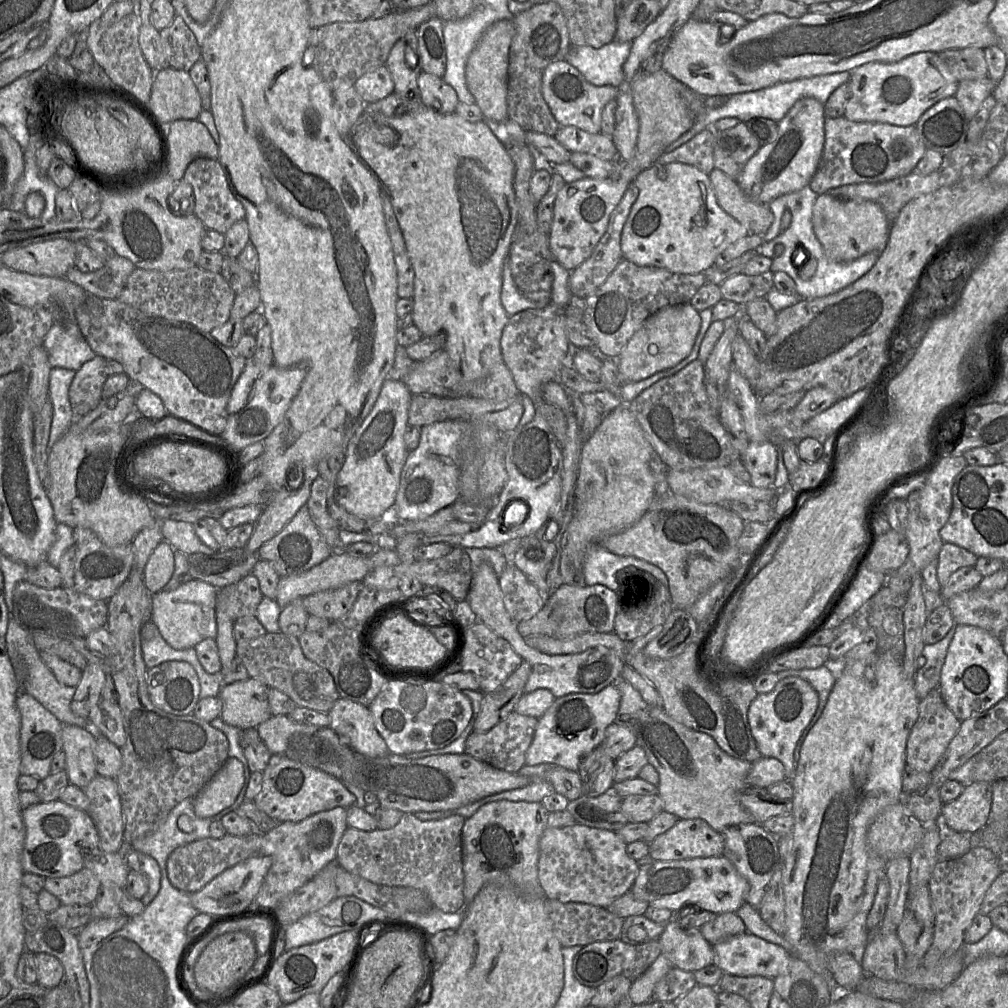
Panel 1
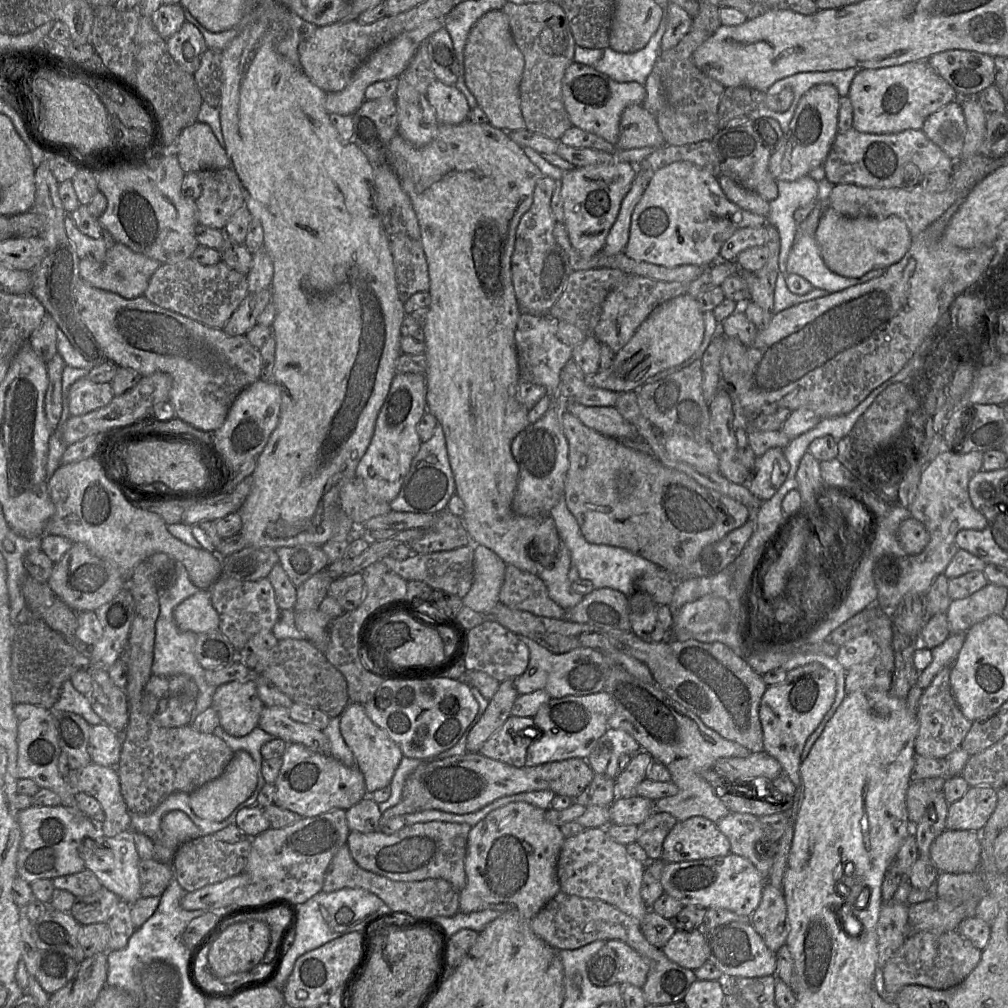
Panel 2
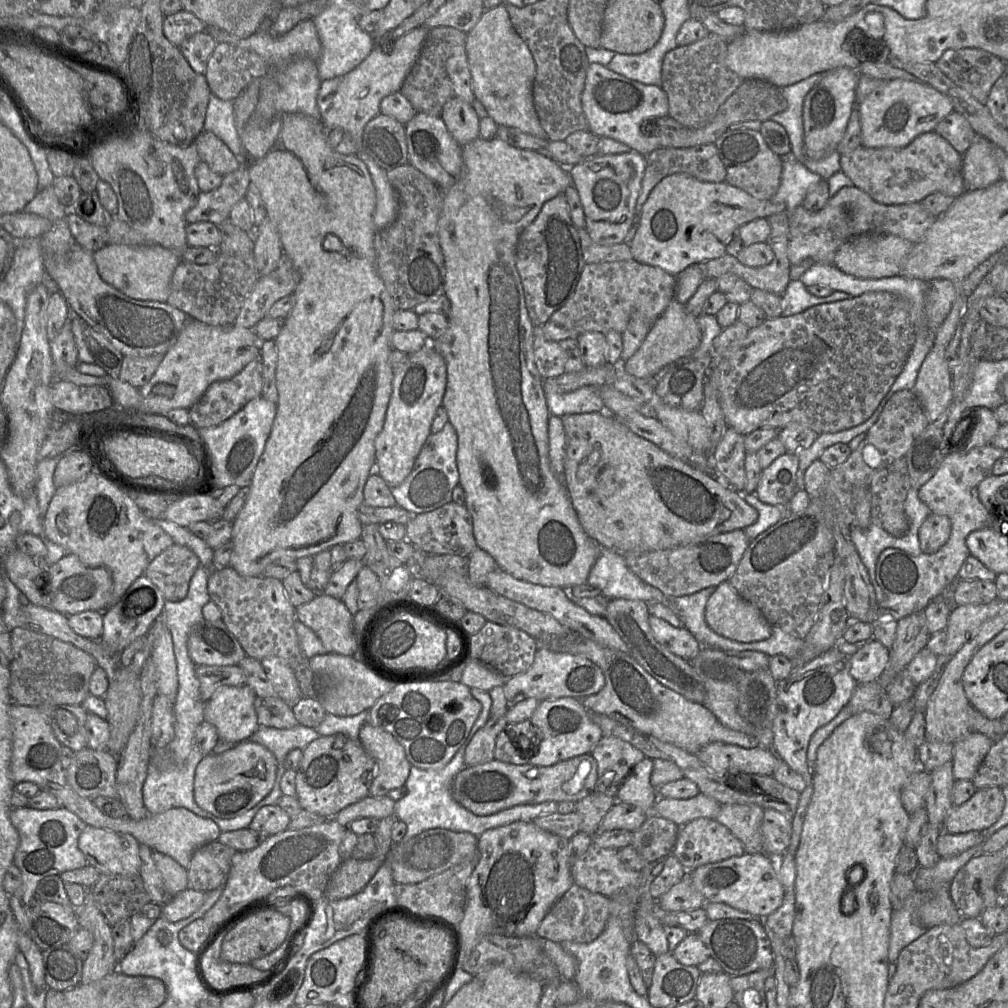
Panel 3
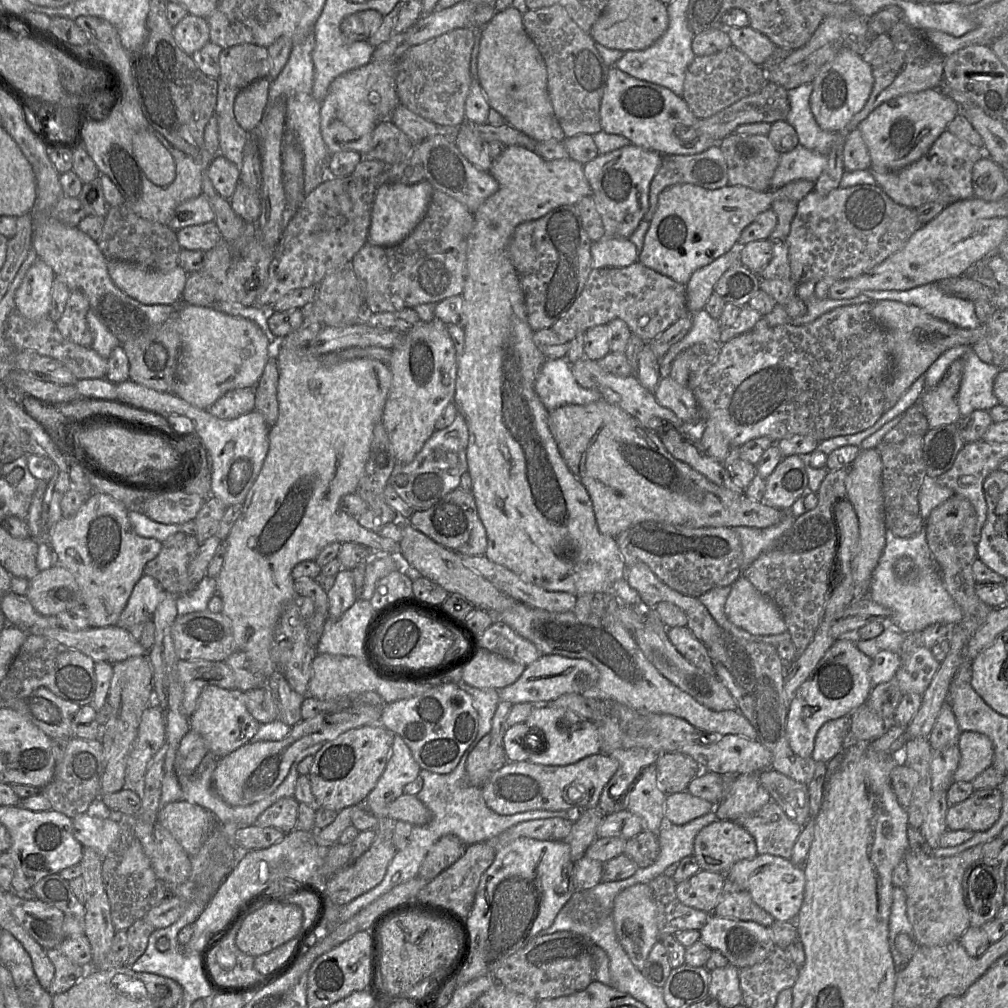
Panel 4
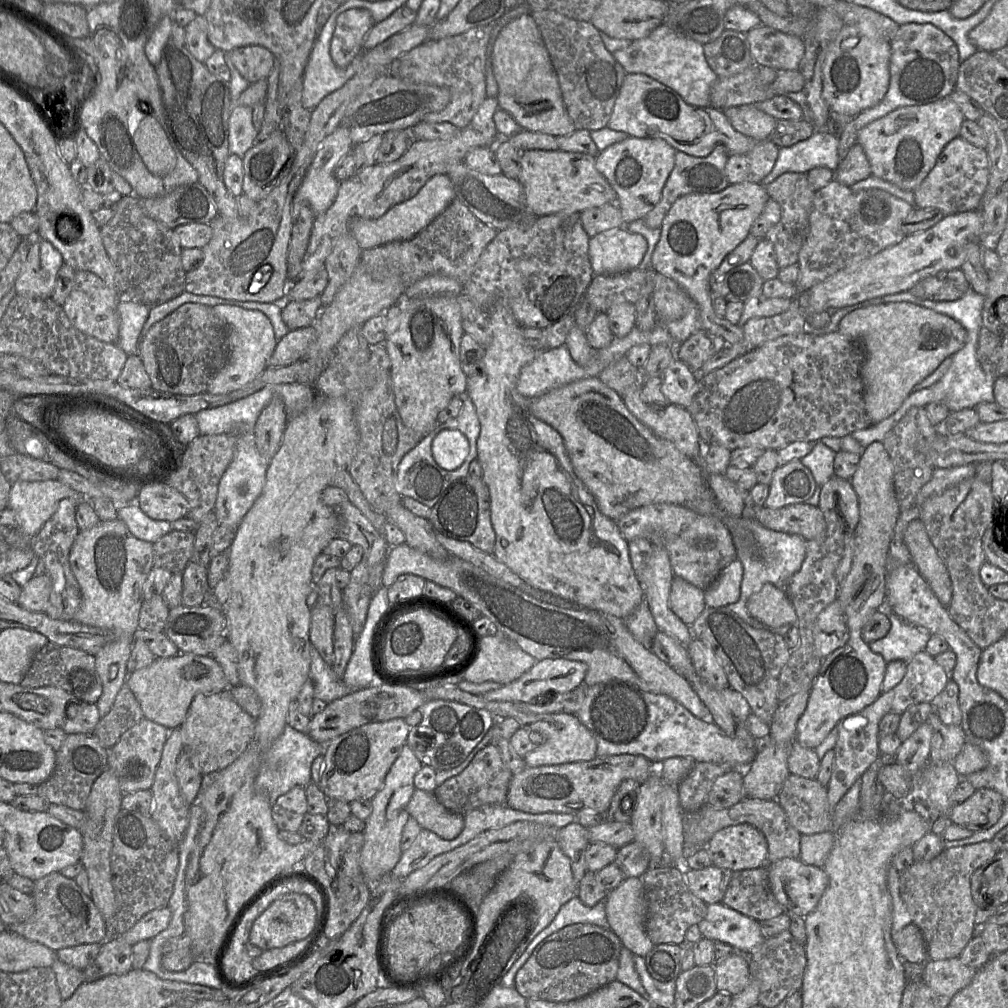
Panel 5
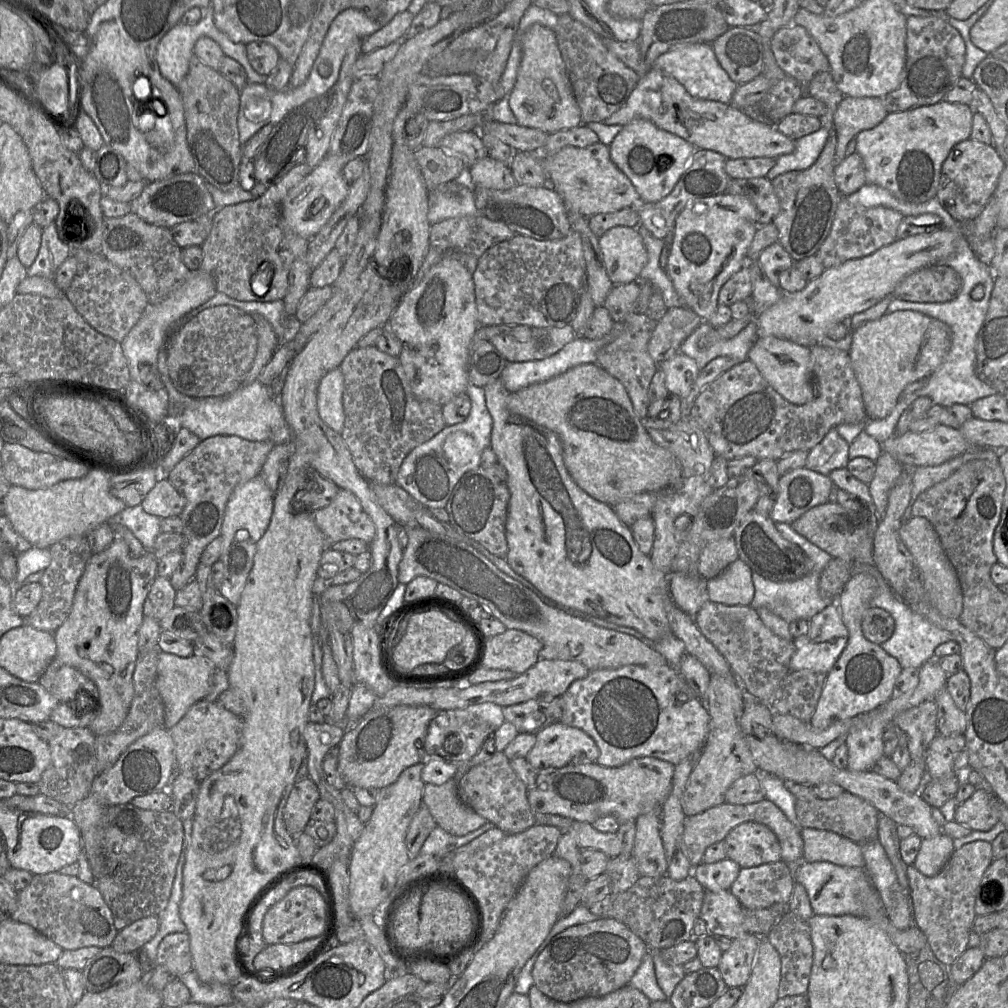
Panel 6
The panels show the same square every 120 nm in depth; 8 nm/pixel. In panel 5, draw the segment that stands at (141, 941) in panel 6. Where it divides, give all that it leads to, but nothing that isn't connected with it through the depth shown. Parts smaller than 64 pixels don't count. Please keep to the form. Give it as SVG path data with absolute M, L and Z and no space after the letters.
M162 907L158 909L154 909L148 913L146 913L130 930L125 932L122 935L115 935L121 936L121 938L127 942L129 945L134 945L139 941L142 940L151 940L157 934L165 930L171 920L171 911L168 907Z

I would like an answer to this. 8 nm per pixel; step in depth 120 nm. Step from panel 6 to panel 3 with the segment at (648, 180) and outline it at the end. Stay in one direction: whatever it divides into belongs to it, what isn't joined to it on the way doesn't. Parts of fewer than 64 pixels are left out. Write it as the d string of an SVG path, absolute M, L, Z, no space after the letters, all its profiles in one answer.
M631 150L621 154L585 158L572 168L567 168L572 186L577 189L581 199L585 230L596 244L611 246L624 241L635 216L645 167L645 156Z

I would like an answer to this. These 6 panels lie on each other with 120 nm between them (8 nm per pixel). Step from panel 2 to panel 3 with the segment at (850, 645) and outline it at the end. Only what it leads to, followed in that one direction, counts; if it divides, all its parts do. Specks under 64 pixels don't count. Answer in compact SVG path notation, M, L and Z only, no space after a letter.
M870 639L849 656L850 674L857 683L877 681L889 658L890 650L876 639Z

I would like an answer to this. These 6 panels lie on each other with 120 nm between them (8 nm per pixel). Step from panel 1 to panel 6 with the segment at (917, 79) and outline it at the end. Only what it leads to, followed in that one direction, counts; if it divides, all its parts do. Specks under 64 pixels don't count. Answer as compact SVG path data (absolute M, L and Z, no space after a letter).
M945 100L903 112L888 113L877 126L861 131L854 139L856 152L863 160L866 183L888 190L903 202L923 203L935 198L943 162L957 143L970 138L974 113L971 105Z

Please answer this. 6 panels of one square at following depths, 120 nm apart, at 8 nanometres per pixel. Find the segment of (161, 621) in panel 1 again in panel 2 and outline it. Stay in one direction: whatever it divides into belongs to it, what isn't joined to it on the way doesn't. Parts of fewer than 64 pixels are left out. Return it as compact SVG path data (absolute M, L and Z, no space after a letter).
M200 589L185 599L174 609L173 615L182 631L200 634L219 629L219 615L212 605L209 589Z

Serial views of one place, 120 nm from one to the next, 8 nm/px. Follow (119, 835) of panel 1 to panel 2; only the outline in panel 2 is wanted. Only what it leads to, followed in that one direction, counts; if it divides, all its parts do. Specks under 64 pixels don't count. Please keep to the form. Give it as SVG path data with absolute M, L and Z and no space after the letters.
M91 762L84 768L70 770L67 780L76 792L90 794L101 804L104 820L100 829L103 836L117 837L130 831L130 812L121 794L115 767Z

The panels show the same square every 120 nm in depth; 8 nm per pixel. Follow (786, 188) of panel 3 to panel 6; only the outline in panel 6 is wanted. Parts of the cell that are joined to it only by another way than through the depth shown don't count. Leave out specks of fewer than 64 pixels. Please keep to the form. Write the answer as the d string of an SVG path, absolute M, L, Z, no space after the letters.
M822 126L818 131L796 140L794 151L776 158L775 165L765 177L772 180L789 171L811 167L819 158L829 133L829 129Z

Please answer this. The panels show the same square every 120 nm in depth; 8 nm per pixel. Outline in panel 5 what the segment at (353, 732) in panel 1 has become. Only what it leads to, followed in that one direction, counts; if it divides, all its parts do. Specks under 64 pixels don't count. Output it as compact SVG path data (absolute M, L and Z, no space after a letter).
M406 744L388 771L382 788L372 798L372 812L366 820L366 827L363 832L364 844L360 856L362 874L367 882L372 884L372 887L374 883L389 876L401 858L402 832L410 818L407 805L416 789L414 777L422 766L422 762Z

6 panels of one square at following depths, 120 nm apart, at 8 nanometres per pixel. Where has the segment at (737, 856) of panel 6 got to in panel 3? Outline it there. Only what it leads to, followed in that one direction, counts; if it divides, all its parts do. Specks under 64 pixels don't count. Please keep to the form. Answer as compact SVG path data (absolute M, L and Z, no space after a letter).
M698 818L679 829L671 854L692 870L745 853L743 843L726 826L716 819Z

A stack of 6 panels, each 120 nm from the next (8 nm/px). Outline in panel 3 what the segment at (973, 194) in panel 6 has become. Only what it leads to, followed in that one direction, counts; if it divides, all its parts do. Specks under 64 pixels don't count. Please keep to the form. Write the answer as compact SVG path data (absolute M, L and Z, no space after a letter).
M934 130L917 136L908 145L901 148L868 148L863 145L842 154L840 170L851 180L852 185L868 194L874 201L885 205L899 205L921 202L926 196L940 192L957 198L966 192L962 176L963 155Z

